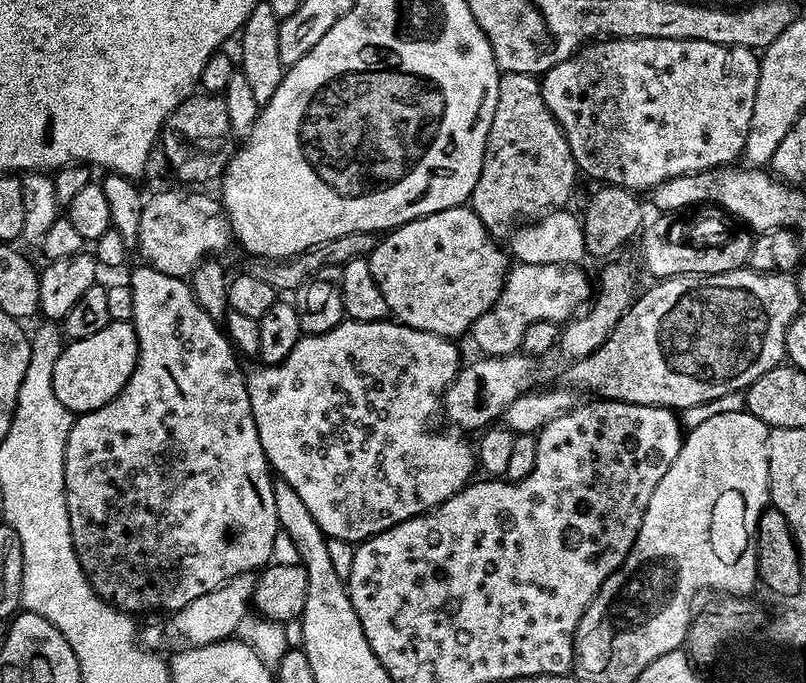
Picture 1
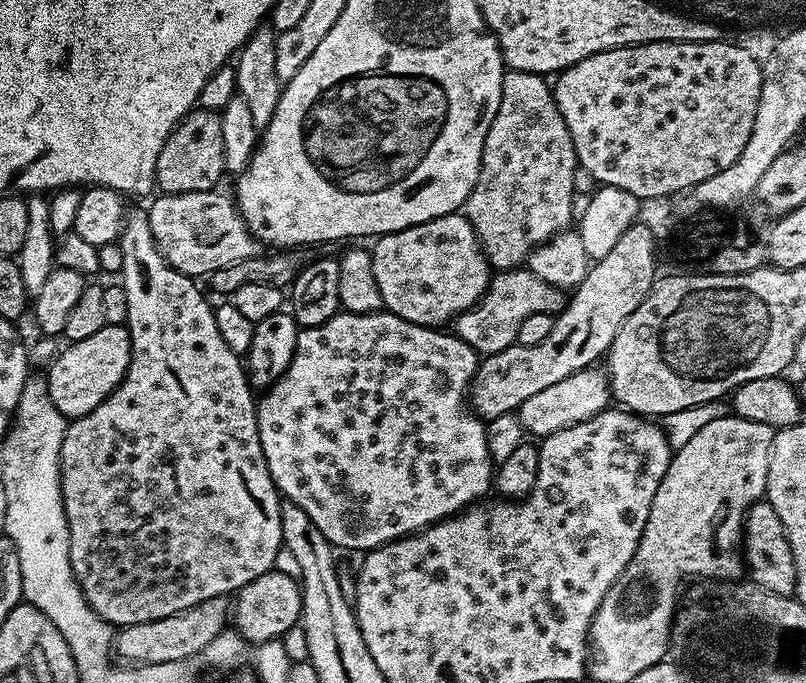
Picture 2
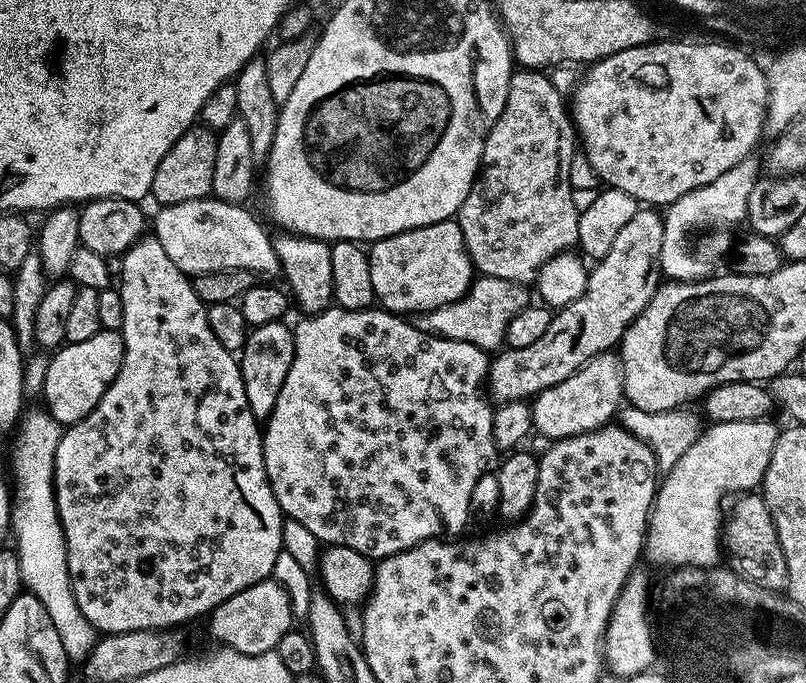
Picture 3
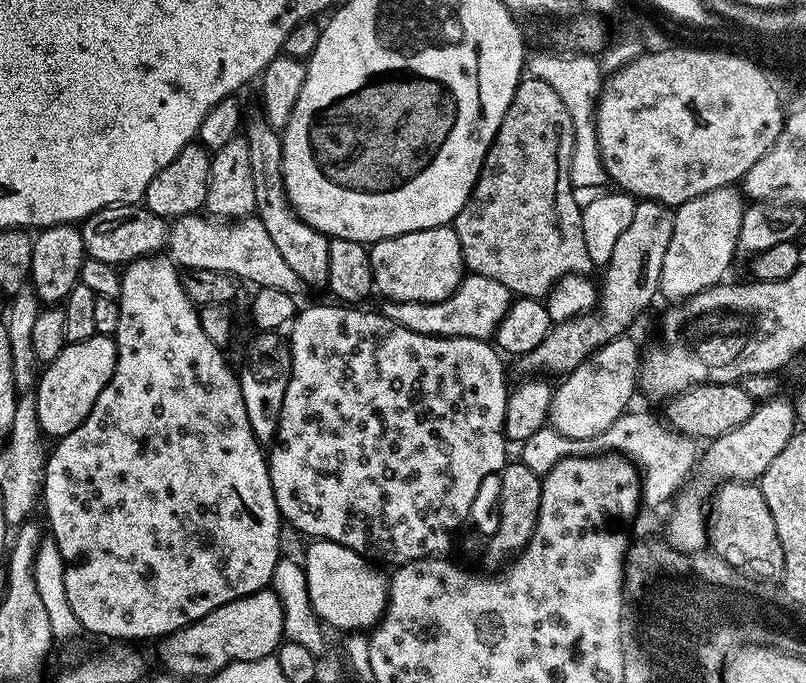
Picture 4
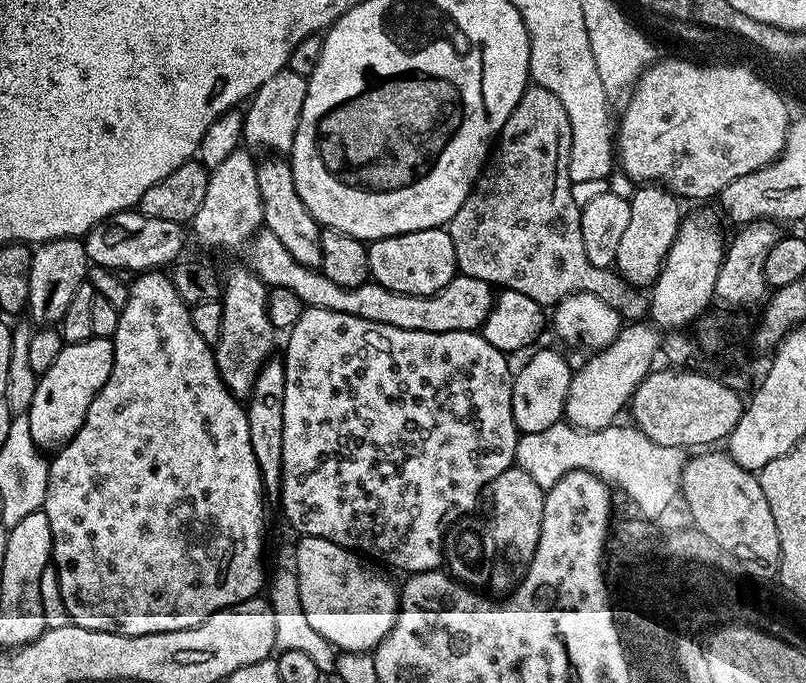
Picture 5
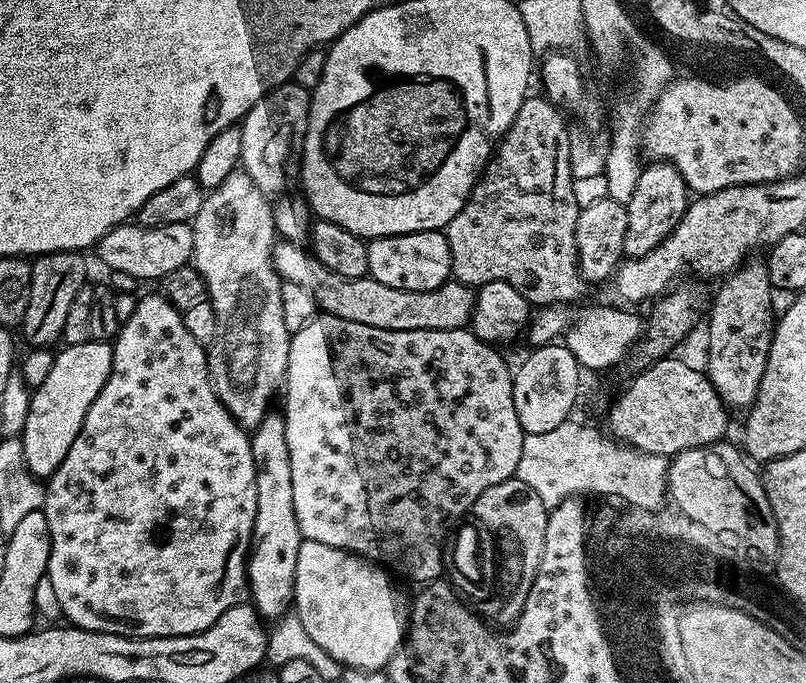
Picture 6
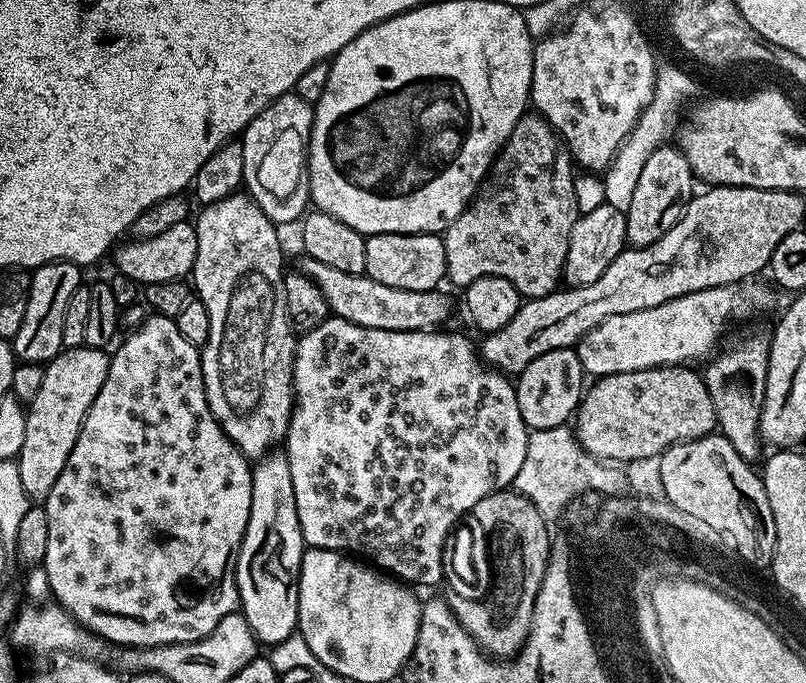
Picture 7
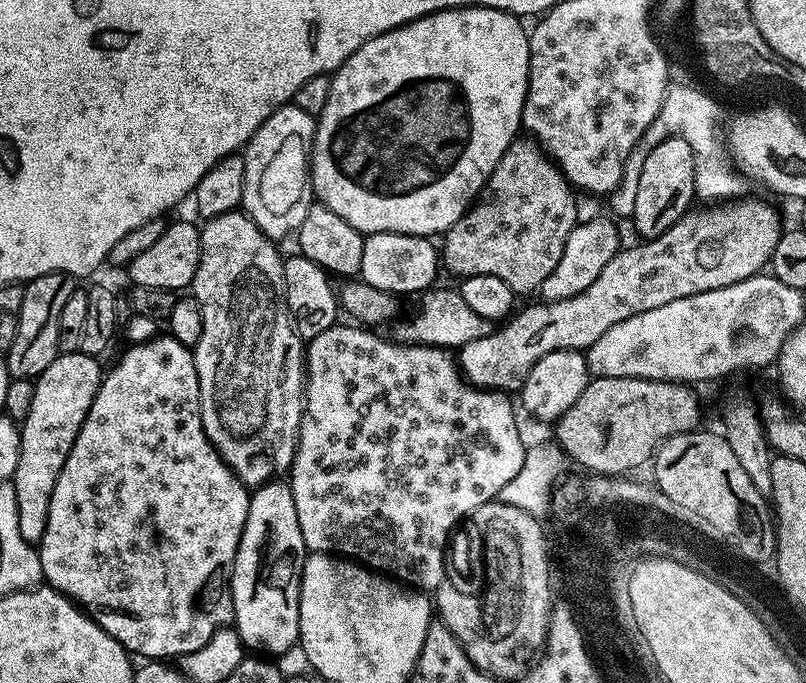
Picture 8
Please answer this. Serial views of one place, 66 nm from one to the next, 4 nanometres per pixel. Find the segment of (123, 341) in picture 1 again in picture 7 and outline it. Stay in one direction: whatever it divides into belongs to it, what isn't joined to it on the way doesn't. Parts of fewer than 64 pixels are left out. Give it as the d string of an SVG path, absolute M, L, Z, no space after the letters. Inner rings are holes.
M64 348L52 360L47 362L42 378L42 387L34 402L27 405L26 439L18 457L23 489L32 502L43 502L48 499L74 442L84 425L86 414L106 382L109 353L103 348Z

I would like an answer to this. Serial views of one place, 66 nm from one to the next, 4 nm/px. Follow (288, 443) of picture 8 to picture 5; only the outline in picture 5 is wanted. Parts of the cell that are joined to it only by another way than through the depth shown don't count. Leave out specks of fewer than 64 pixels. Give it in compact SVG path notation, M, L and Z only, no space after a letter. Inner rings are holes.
M238 147L222 166L209 171L206 198L202 198L202 206L198 206L198 214L190 221L190 228L196 231L202 243L212 248L243 249L261 231L264 215L262 194L258 194L258 160L251 155L255 156L247 147ZM251 267L232 268L222 276L222 330L225 334L232 332L232 340L227 335L220 336L214 345L216 365L224 385L237 398L252 395L252 387L258 374L264 369L273 355L272 347L276 344L278 329L268 317L269 289L252 271Z

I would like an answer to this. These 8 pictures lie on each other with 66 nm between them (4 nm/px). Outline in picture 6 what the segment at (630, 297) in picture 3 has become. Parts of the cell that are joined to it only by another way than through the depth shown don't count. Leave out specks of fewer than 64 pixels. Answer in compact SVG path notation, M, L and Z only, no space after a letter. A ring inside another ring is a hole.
M652 162L641 167L638 184L630 197L626 214L625 257L650 254L654 246L661 244L678 226L678 222L686 214L690 203L690 193L682 174L672 164Z

